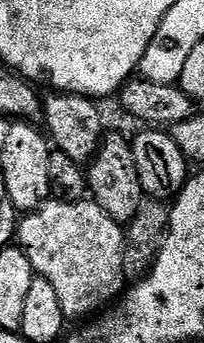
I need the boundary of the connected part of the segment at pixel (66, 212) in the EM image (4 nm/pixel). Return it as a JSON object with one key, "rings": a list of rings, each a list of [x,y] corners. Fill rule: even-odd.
{"rings":[[[51,199],[35,212],[21,217],[16,240],[28,254],[28,262],[32,262],[35,273],[56,286],[67,321],[74,322],[93,312],[101,313],[101,308],[105,304],[113,305],[127,287],[123,225],[108,218],[98,204],[65,204],[62,200]]]}

